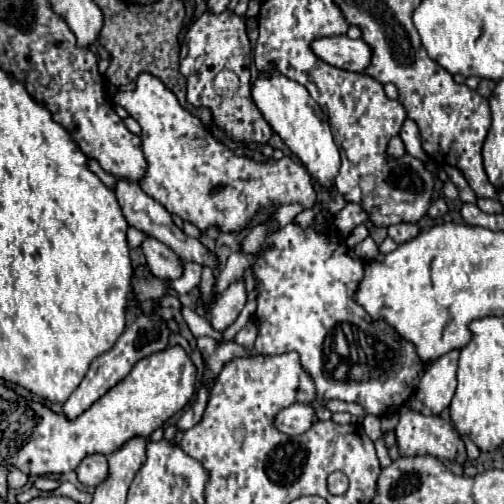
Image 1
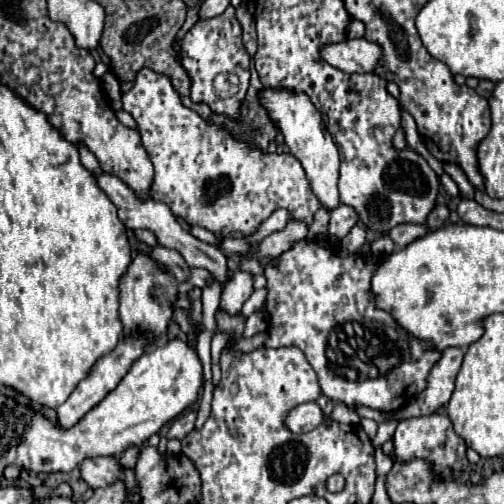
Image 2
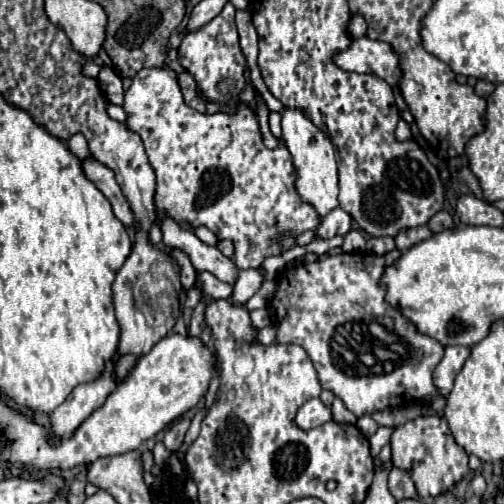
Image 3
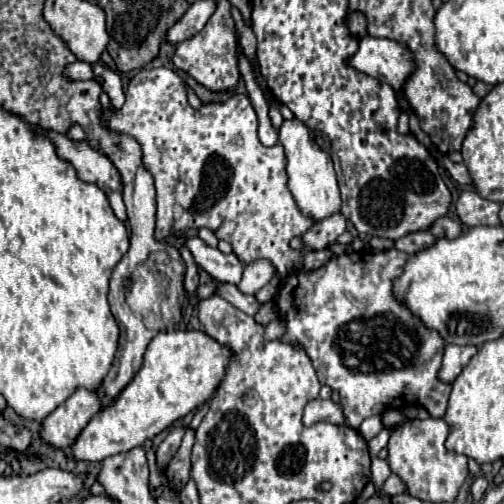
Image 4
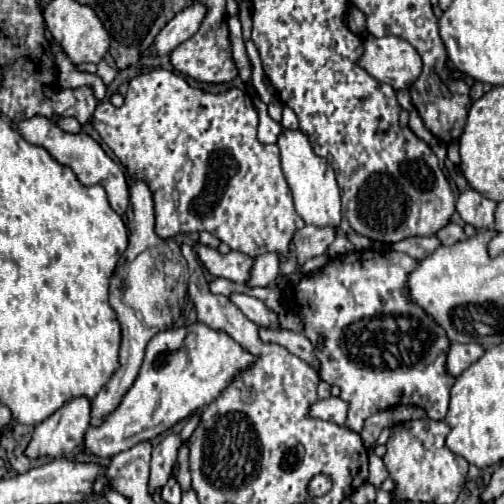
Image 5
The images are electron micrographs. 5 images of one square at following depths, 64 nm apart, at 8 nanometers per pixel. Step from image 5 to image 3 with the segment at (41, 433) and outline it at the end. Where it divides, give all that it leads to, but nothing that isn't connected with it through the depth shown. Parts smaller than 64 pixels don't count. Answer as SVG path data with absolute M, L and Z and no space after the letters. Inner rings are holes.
M112 360L106 364L102 376L90 384L76 386L72 394L52 412L52 434L54 438L70 438L74 430L94 412L98 410L108 394L116 388L116 382L112 378Z

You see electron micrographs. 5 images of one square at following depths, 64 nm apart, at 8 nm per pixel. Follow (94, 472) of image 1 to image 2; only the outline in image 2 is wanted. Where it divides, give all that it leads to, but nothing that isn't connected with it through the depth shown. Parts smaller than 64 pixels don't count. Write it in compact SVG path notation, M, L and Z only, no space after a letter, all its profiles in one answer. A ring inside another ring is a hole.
M116 456L88 458L80 464L80 472L82 472L82 480L90 488L106 488L106 486L110 486L118 480L124 480L126 500L132 500L132 502L140 500L140 494L136 492L134 470L132 468L122 468L122 464Z

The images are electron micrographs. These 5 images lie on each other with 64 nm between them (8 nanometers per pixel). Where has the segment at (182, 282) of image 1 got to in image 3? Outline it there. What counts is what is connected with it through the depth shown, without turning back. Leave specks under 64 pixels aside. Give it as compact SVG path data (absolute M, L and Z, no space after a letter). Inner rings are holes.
M202 272L200 280L204 284L206 296L212 296L212 298L230 298L232 296L232 286L216 280L216 276L212 276L210 272Z

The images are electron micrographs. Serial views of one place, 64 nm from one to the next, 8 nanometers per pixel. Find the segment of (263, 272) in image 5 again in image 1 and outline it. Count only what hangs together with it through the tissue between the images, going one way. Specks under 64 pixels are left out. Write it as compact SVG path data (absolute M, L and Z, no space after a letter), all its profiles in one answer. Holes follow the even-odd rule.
M236 280L232 282L216 300L216 306L212 310L212 316L210 316L210 324L222 332L224 328L228 328L240 314L240 310L244 308L248 300L248 292L246 292L246 284L244 280Z

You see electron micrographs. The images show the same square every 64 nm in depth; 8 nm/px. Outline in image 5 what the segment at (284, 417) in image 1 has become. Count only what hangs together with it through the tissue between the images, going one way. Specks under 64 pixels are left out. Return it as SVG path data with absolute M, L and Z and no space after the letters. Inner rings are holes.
M330 396L326 400L318 400L312 408L310 408L310 416L314 418L322 418L322 420L330 420L338 426L344 426L346 420L346 412L348 412L348 402L344 402L338 396Z

